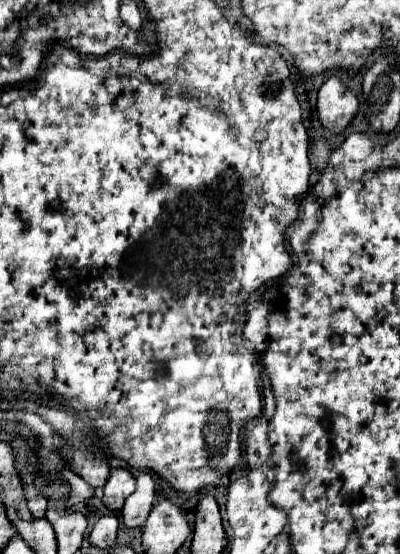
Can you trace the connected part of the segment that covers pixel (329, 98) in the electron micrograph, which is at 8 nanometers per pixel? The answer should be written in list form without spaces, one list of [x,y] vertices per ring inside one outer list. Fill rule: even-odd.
[[[330,75],[318,91],[318,117],[324,127],[342,133],[358,111],[358,99],[338,75]]]

